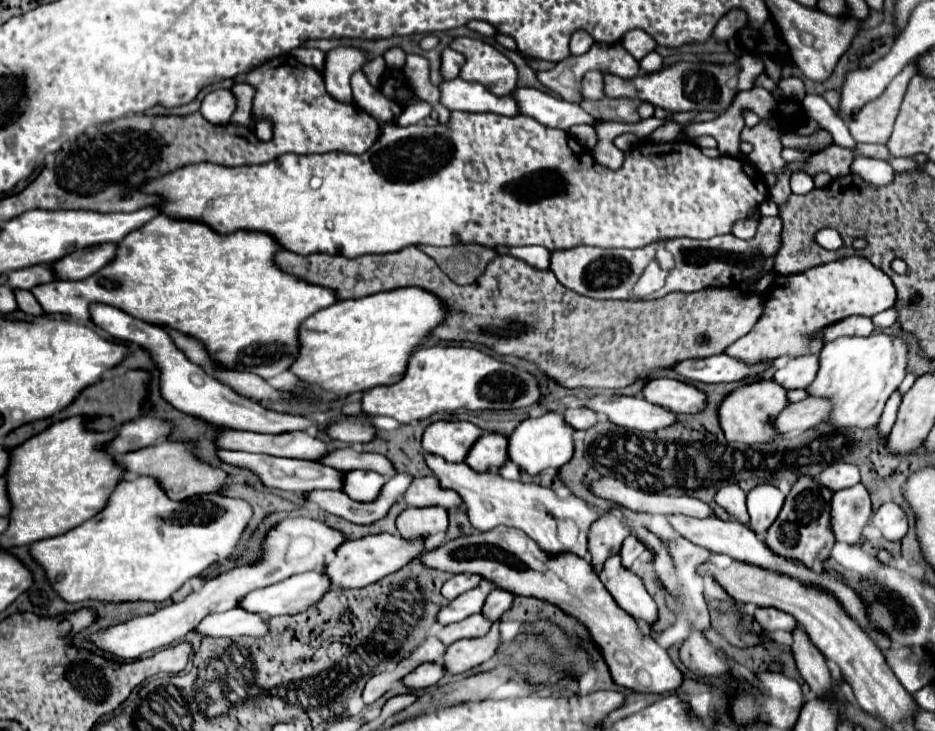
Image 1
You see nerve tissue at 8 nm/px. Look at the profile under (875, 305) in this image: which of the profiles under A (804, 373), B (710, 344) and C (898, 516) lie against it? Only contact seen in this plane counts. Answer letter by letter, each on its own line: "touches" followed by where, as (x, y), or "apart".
A: touches (804, 355)
B: touches (752, 327)
C: apart

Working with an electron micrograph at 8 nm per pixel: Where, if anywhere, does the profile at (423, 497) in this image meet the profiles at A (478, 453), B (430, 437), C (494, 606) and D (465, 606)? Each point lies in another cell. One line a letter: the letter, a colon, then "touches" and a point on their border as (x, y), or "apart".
A: apart
B: apart
C: apart
D: apart

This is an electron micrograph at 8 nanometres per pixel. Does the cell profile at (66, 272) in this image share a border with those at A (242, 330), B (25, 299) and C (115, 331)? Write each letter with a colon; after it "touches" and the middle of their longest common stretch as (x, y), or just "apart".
A: touches (91, 274)
B: apart
C: apart

